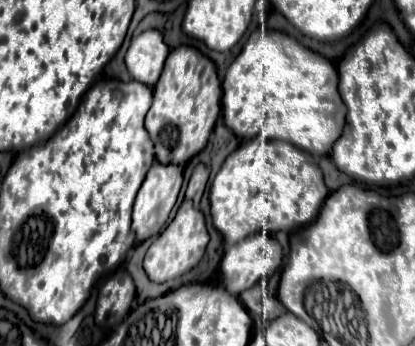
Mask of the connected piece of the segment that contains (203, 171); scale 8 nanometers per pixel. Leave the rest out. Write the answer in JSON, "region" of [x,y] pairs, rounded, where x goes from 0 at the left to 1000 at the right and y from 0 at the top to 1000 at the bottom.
{"region":[[[494,477],[470,483],[470,494],[460,506],[460,523],[455,523],[455,540],[451,540],[451,558],[446,558],[446,575],[465,581],[465,598],[480,598],[480,581],[494,558],[494,540],[499,540],[499,517],[504,517],[499,483]]]}

